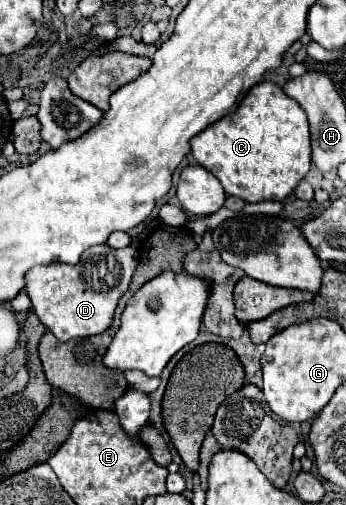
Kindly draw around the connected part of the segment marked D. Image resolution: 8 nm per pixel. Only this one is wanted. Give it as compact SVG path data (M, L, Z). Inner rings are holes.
M107 244L85 250L79 264L49 264L33 268L25 280L25 290L41 324L51 330L61 342L71 338L87 338L101 334L113 324L113 314L119 298L127 292L131 276L137 268L135 248L115 250Z

